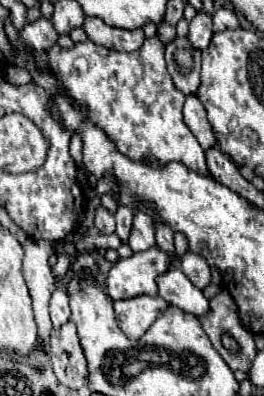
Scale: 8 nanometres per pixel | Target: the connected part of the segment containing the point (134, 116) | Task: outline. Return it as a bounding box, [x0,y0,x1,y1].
[47,35,209,175]

